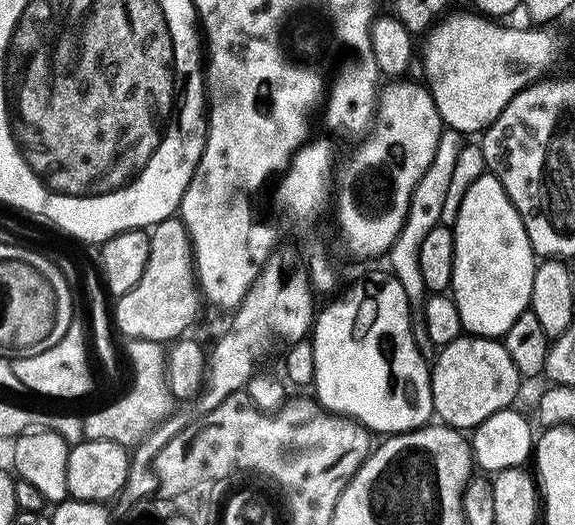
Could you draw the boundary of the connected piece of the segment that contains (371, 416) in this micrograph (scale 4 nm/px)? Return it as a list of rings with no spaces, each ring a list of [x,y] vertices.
[[[391,273],[374,275],[371,279],[364,280],[363,283],[356,284],[343,299],[336,300],[331,307],[324,308],[323,306],[321,308],[312,332],[312,342],[314,350],[316,350],[315,379],[312,387],[313,390],[318,390],[316,398],[321,403],[323,409],[330,412],[331,415],[340,415],[343,419],[353,419],[361,427],[365,427],[367,431],[373,433],[375,436],[382,435],[381,437],[407,435],[410,431],[418,431],[422,427],[431,426],[432,420],[435,418],[432,381],[430,380],[432,367],[431,364],[424,361],[420,349],[416,347],[416,341],[413,340],[413,321],[411,316],[412,308],[409,303],[408,294],[405,293],[404,286],[401,285],[397,277]]]

